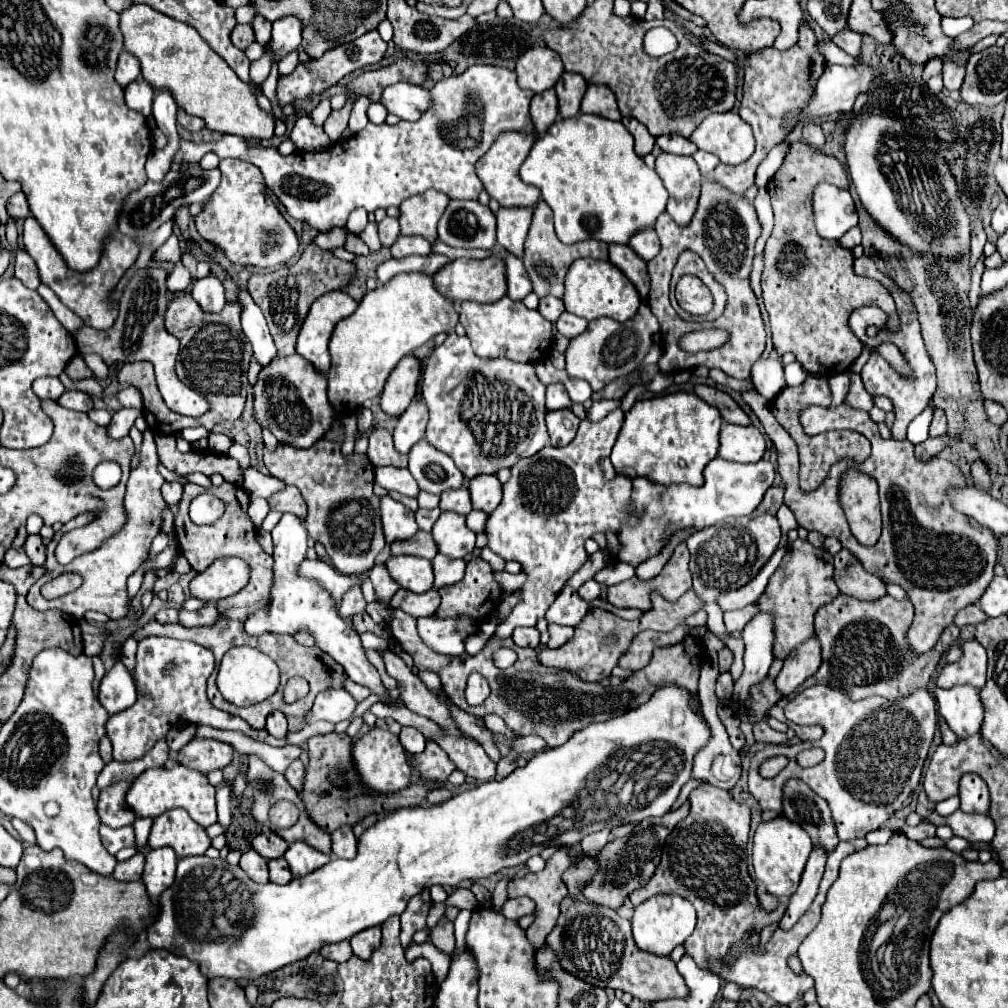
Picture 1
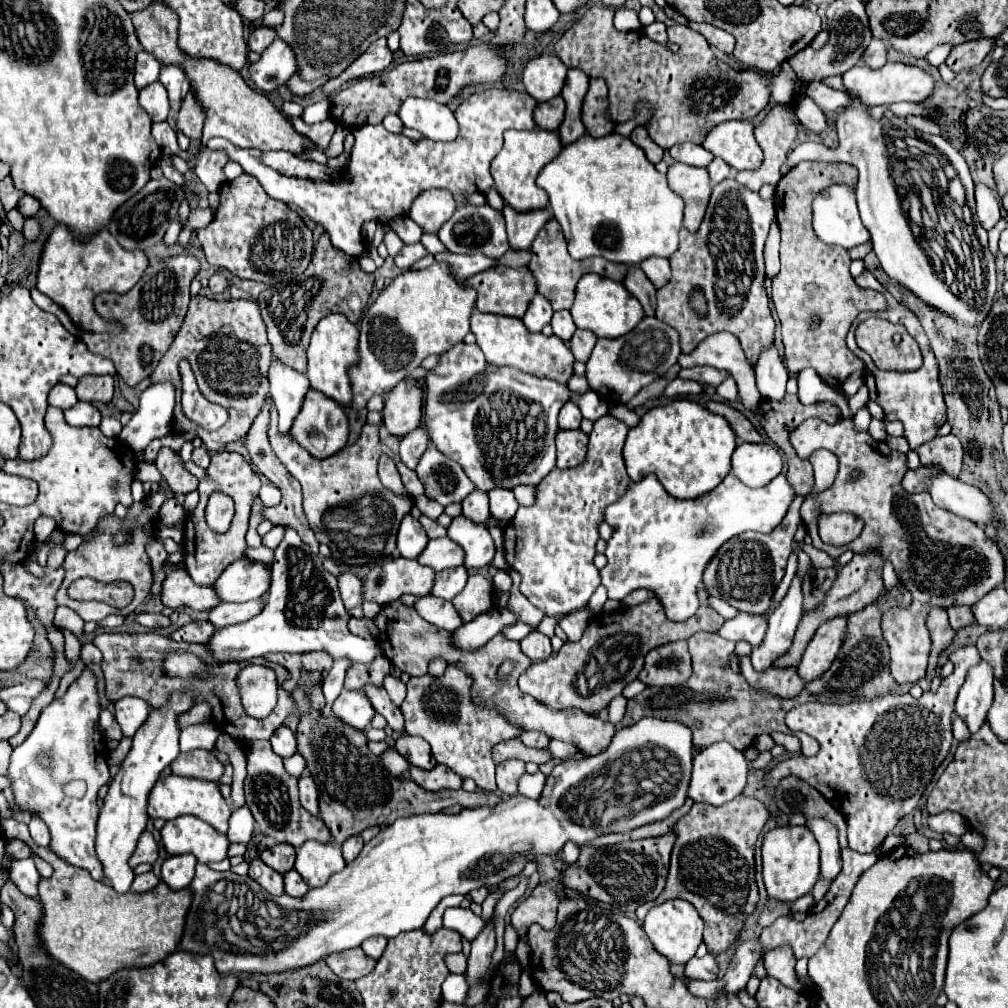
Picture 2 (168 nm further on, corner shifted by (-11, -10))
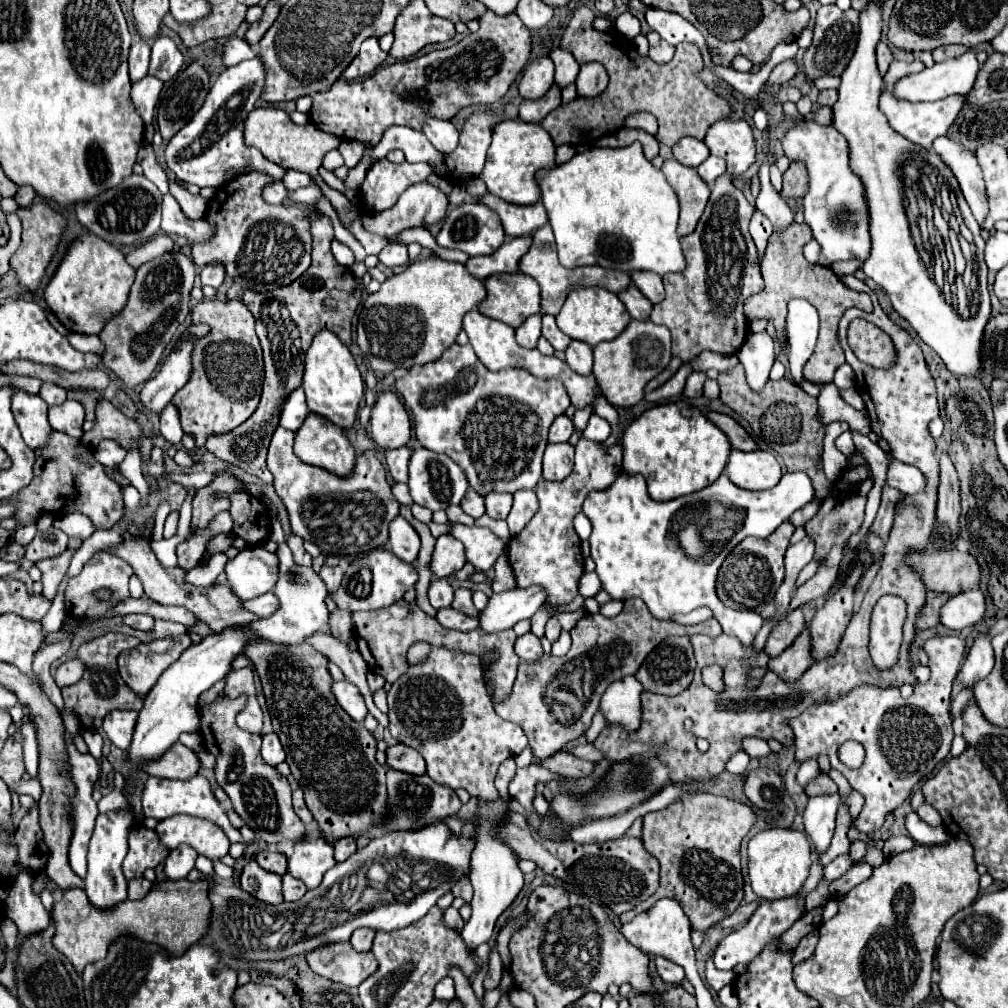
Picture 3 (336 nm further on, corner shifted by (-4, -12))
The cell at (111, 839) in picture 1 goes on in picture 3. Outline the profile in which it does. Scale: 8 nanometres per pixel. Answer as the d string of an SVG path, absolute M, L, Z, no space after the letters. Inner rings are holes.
M142 823L134 825L128 835L128 855L122 863L126 879L142 877L146 869L154 869L168 857L168 853L168 847L160 843L156 831L144 827Z

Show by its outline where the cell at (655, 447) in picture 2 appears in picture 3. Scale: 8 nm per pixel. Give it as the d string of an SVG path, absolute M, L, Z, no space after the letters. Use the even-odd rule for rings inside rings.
M664 403L644 411L622 435L622 469L630 475L644 475L648 495L654 501L670 501L714 483L730 455L728 437L710 423L698 409L686 417L678 403Z

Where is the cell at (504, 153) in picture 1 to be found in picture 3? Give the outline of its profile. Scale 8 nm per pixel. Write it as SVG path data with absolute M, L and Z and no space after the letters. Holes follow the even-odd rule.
M504 119L492 131L492 143L488 147L486 167L480 173L480 179L486 183L488 193L514 205L532 205L540 201L536 171L554 167L554 155L556 147L552 143L552 137L538 123L526 123L522 119Z

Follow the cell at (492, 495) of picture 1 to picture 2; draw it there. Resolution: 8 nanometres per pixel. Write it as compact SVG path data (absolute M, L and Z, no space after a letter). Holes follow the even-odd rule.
M491 489L489 493L489 501L491 501L491 515L495 519L501 521L511 521L511 517L515 515L519 503L513 497L513 491L509 489Z

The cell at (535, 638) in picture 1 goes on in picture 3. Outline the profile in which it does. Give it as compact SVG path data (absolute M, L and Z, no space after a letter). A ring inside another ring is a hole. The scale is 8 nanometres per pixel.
M526 633L516 639L516 655L522 661L538 661L542 657L540 639L534 633Z

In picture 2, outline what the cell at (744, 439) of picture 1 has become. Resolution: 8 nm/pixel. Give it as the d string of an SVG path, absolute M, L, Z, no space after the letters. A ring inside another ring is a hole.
M741 443L733 453L731 473L749 487L763 487L783 469L777 447L769 443Z

